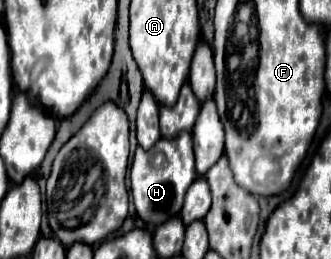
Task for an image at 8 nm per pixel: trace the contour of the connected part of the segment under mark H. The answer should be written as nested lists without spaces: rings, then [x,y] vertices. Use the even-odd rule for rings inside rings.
[[[181,132],[175,138],[161,138],[147,154],[147,150],[137,148],[133,166],[131,166],[131,194],[135,202],[137,214],[151,226],[157,226],[159,222],[165,222],[171,216],[177,216],[181,206],[183,206],[183,196],[191,182],[197,178],[195,172],[195,158],[193,158],[193,144],[191,144],[191,134]],[[155,152],[165,154],[165,166],[151,170],[149,168],[149,156]]]

